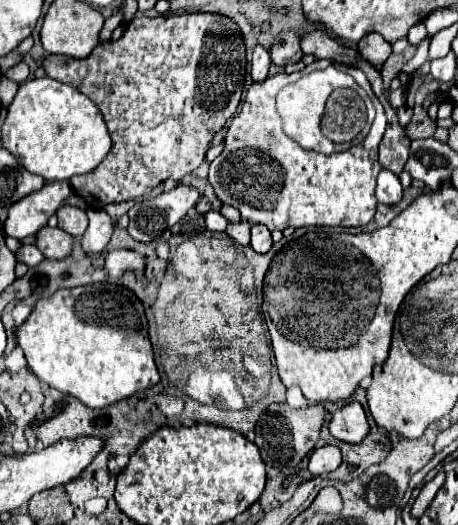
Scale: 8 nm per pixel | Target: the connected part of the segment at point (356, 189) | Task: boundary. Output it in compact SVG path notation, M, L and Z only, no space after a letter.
M274 74L268 76L264 82L254 82L246 98L242 102L242 110L230 120L228 132L224 136L224 150L222 154L210 164L208 172L208 182L212 184L216 196L220 198L222 204L230 204L240 210L242 218L246 218L250 224L264 224L268 226L270 232L274 230L284 230L288 226L300 228L300 226L364 226L372 220L374 212L378 206L375 196L376 179L378 172L382 170L378 162L378 144L382 140L384 130L386 130L386 116L384 107L378 98L372 94L370 86L362 86L368 90L374 108L376 108L376 118L372 122L372 128L364 142L358 146L352 146L346 152L334 152L330 156L318 154L312 150L304 150L298 146L296 140L292 140L280 124L280 118L276 114L276 94L278 90L288 84L288 80L296 80L298 74Z

